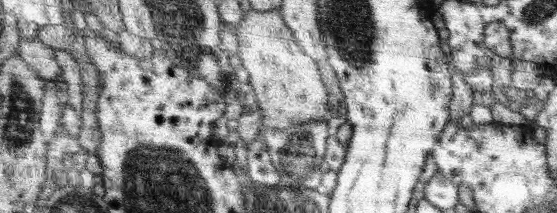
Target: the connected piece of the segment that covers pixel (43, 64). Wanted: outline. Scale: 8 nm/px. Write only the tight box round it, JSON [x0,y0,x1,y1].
[17,38,61,80]

